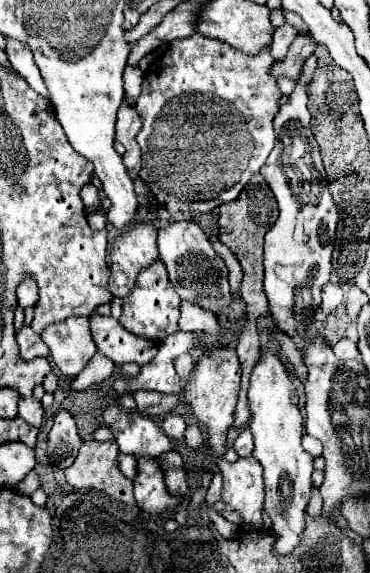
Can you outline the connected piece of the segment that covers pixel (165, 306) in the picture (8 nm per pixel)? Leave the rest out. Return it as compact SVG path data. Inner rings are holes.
M158 258L154 264L150 264L148 268L144 268L138 278L136 284L132 288L132 292L124 298L122 304L122 316L120 316L120 324L138 336L150 338L154 342L164 340L166 336L178 332L178 318L180 318L180 296L176 296L174 286L168 280L168 272L164 262Z

